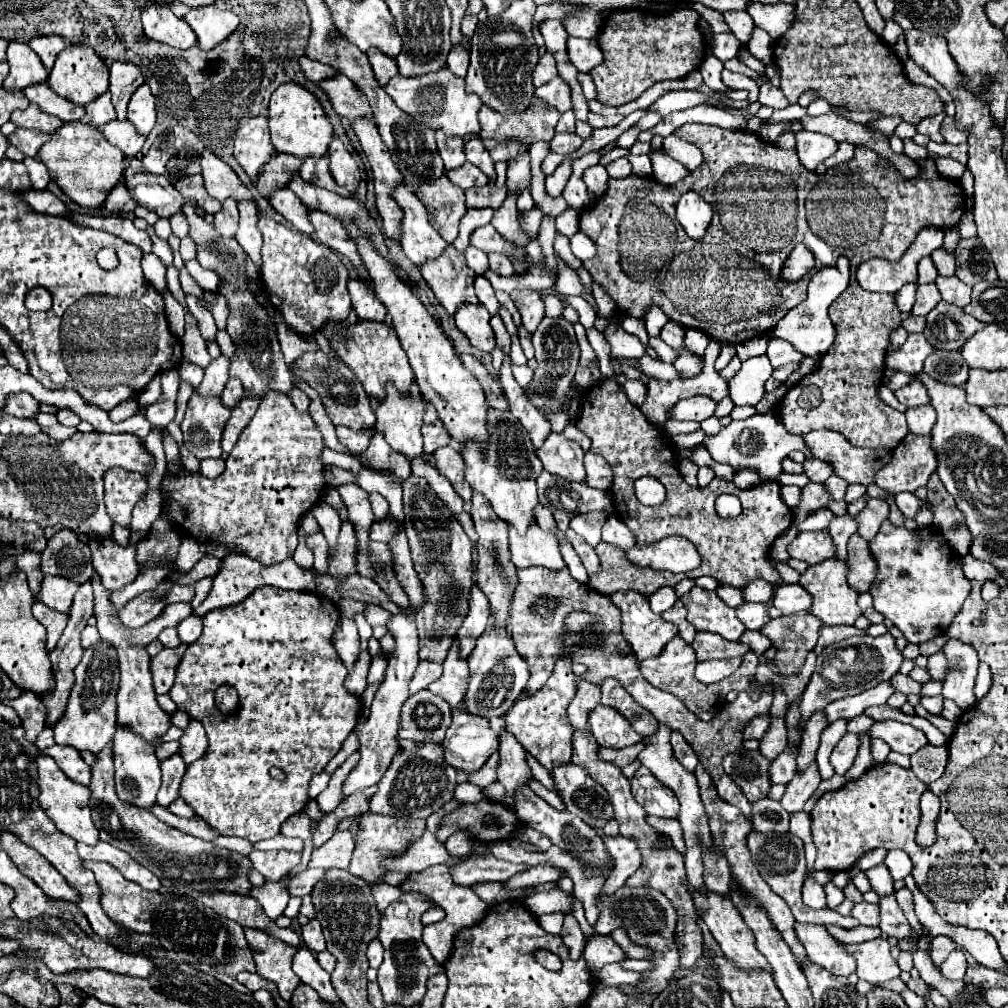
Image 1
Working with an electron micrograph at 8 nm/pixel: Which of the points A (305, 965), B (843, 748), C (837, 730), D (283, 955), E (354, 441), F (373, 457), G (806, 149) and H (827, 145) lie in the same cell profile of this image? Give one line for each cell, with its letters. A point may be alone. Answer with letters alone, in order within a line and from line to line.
A
B
C
D
E
F
G H

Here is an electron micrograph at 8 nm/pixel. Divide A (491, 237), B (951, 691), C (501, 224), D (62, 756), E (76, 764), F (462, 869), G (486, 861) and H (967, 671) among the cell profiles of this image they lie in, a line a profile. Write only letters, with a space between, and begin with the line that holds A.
A
B H
C
D E
F G

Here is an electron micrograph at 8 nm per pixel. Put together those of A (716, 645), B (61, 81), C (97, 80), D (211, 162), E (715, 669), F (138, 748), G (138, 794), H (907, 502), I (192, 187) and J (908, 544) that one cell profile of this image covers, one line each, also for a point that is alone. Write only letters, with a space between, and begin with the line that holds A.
A
B C
D
E
F G
H
I
J

